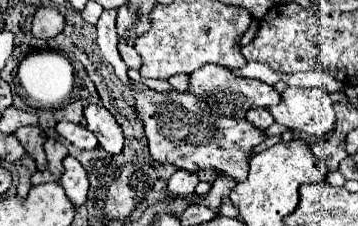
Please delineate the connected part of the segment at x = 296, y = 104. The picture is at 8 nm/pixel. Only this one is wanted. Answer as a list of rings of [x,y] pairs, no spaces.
[[[288,87],[278,105],[270,109],[276,123],[292,131],[326,137],[334,129],[336,113],[326,89],[298,89]]]

